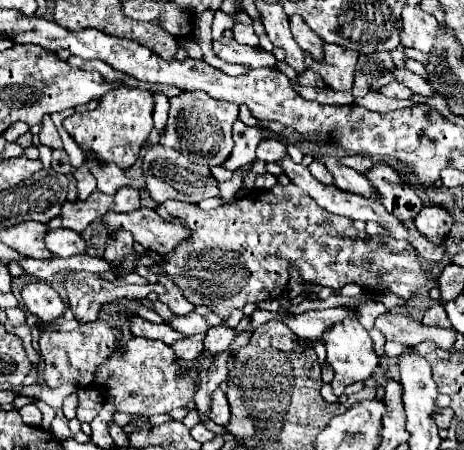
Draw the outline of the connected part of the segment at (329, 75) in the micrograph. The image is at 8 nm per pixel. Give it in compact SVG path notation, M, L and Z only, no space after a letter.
M327 44L325 56L327 58L323 58L323 62L313 62L313 58L309 54L305 54L307 68L319 72L329 88L351 92L353 72L355 72L359 54L345 50L343 46L337 46L337 44Z

